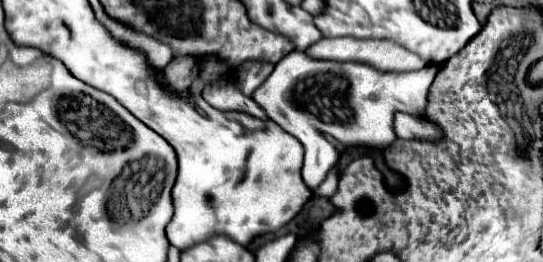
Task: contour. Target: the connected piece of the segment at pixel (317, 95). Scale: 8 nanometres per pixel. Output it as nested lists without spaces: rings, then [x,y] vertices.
[[[293,50],[275,64],[275,70],[255,90],[253,98],[265,108],[267,118],[279,122],[281,128],[303,144],[303,180],[311,190],[315,190],[343,156],[335,142],[345,150],[389,148],[397,140],[393,130],[393,112],[423,114],[435,74],[433,66],[425,66],[417,72],[385,74],[367,64],[325,62],[305,56],[301,50]]]

